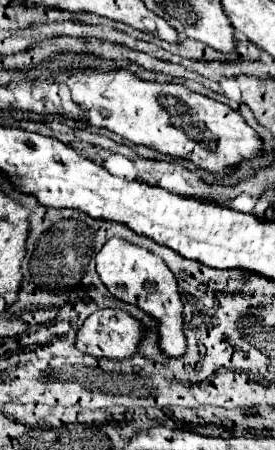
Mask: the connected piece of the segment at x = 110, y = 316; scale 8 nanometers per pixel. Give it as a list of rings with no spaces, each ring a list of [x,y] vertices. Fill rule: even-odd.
[[[98,310],[84,321],[76,346],[96,358],[130,358],[136,354],[142,326],[128,312]]]

